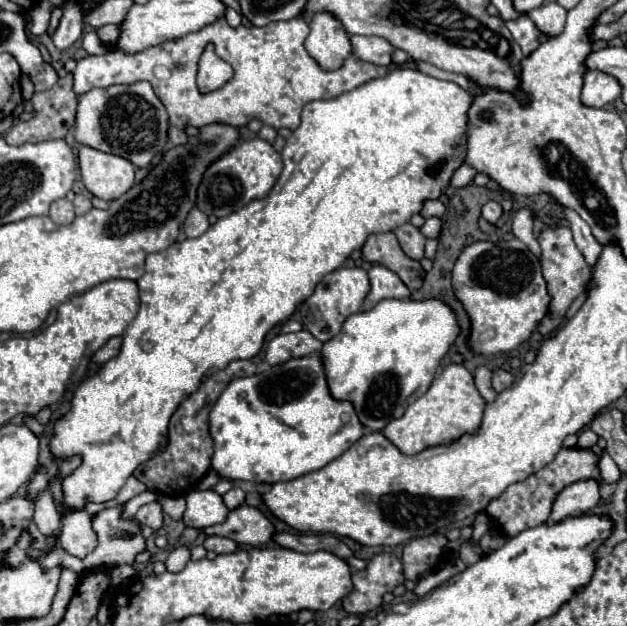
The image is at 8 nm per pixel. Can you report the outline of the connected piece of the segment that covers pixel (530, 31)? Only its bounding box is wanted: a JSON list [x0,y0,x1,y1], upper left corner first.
[506,17,540,57]

